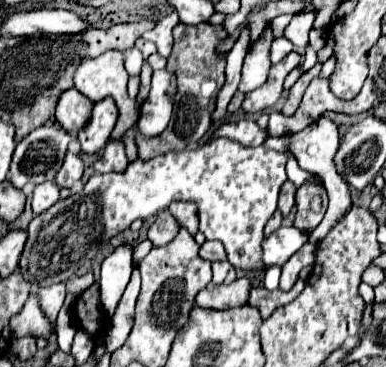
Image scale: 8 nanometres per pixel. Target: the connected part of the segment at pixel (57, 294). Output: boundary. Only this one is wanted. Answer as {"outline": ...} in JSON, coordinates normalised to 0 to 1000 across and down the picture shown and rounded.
{"outline":[[[137,774],[127,785],[91,785],[85,801],[96,801],[101,812],[101,839],[106,850],[127,866],[127,877],[137,883],[142,866],[148,866],[148,850],[158,845],[163,834],[163,817],[168,817],[168,774]]]}

